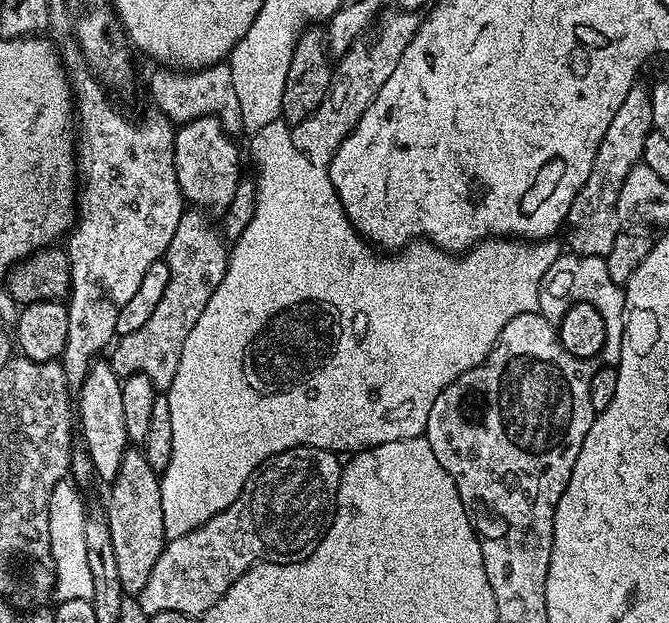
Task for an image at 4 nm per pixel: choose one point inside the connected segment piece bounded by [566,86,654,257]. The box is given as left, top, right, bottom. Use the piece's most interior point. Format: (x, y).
(592, 224)

